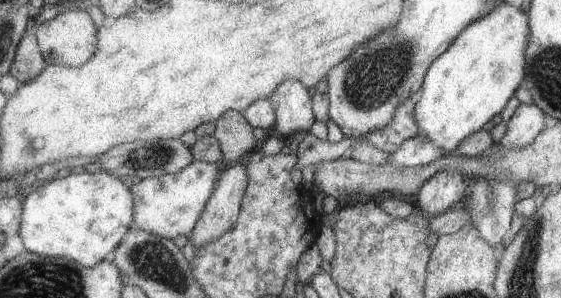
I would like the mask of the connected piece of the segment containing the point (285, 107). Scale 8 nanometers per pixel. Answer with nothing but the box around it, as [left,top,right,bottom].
[271,80,317,134]

